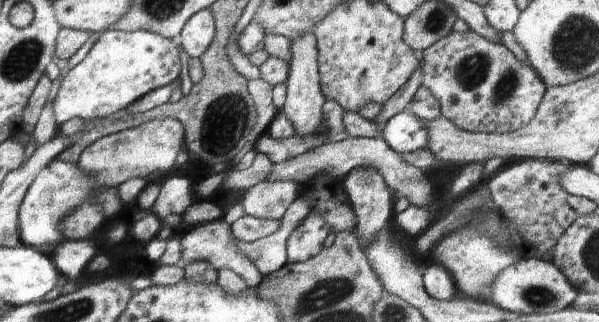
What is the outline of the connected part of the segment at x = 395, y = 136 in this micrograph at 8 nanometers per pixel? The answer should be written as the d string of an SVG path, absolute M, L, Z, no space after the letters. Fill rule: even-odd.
M409 109L395 114L382 128L384 142L401 155L412 154L428 146L428 128Z

